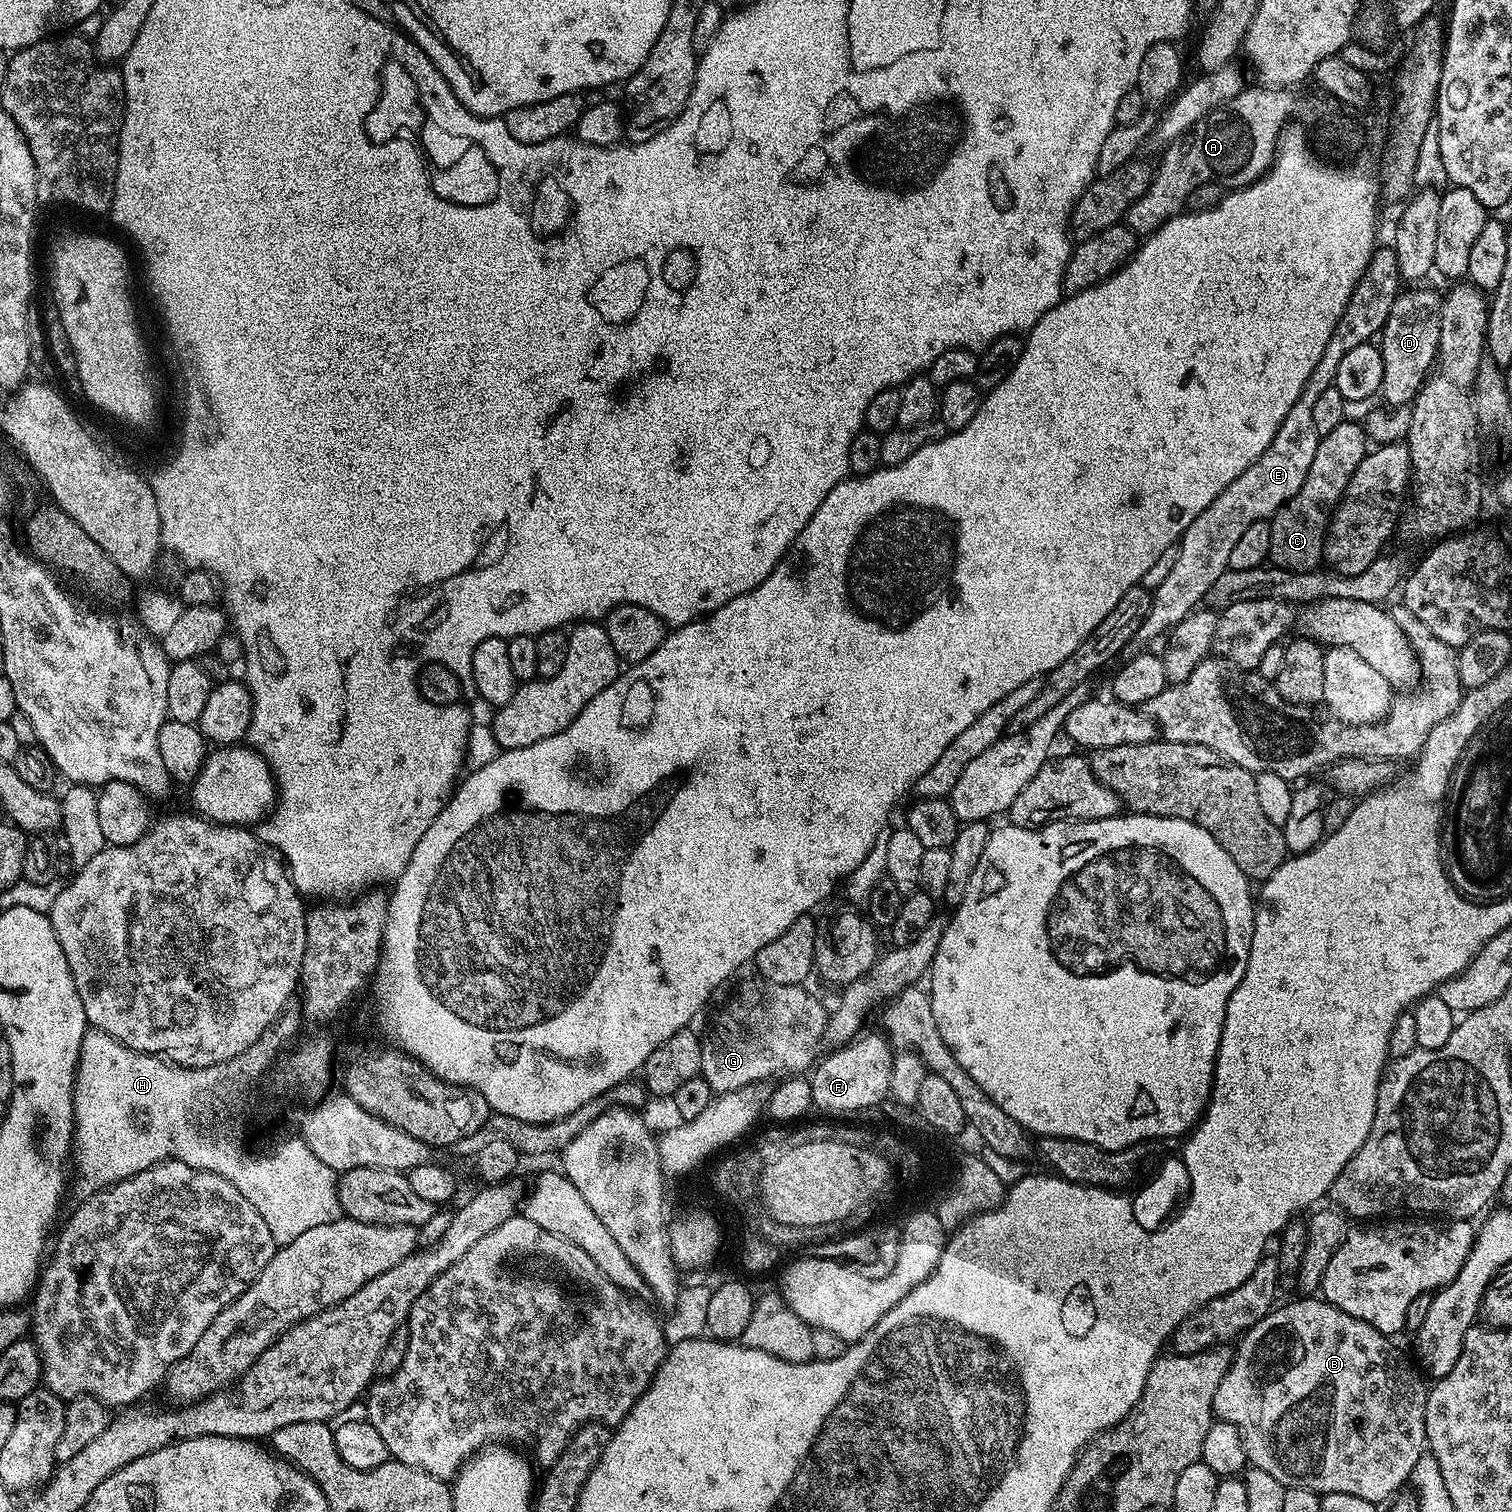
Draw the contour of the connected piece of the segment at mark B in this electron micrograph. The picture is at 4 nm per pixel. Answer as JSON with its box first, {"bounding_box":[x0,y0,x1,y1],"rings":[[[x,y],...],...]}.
{"bounding_box":[1213,1298,1429,1505],"rings":[[[1323,1298],[1298,1299],[1302,1300],[1296,1300],[1293,1304],[1282,1305],[1281,1303],[1273,1307],[1271,1312],[1268,1312],[1254,1327],[1239,1337],[1235,1345],[1237,1348],[1234,1348],[1232,1365],[1228,1367],[1228,1373],[1224,1375],[1222,1382],[1218,1382],[1218,1390],[1214,1392],[1213,1413],[1219,1419],[1235,1424],[1237,1430],[1240,1431],[1242,1442],[1246,1446],[1249,1465],[1258,1470],[1266,1470],[1266,1474],[1278,1478],[1278,1482],[1285,1488],[1309,1488],[1321,1494],[1326,1492],[1354,1494],[1358,1498],[1366,1498],[1366,1502],[1371,1504],[1383,1505],[1391,1501],[1403,1489],[1400,1488],[1403,1484],[1407,1485],[1411,1481],[1414,1466],[1425,1451],[1426,1398],[1429,1385],[1424,1384],[1425,1377],[1417,1371],[1413,1361],[1411,1359],[1408,1361],[1396,1349],[1396,1344],[1392,1341],[1395,1339],[1391,1335],[1380,1332],[1374,1326],[1346,1314]]]}

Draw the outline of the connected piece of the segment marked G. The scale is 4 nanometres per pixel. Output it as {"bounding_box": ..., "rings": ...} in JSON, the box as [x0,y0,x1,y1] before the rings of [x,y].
{"bounding_box":[700,980,828,1093],"rings":[[[748,980],[720,1009],[712,1020],[712,1029],[702,1040],[702,1066],[700,1075],[710,1082],[713,1093],[733,1092],[763,1085],[763,1080],[775,1081],[789,1074],[804,1074],[817,1063],[821,1055],[820,1043],[825,1043],[828,1031],[828,1012],[816,996],[807,992],[807,987],[778,986],[766,980]]]}

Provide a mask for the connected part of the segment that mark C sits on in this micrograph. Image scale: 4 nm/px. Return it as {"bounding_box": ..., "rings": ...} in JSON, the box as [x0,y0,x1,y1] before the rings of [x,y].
{"bounding_box":[1270,418,1370,572],"rings":[[[1345,418],[1330,434],[1320,438],[1318,454],[1310,465],[1310,474],[1302,482],[1302,490],[1290,498],[1276,511],[1270,523],[1270,560],[1275,567],[1289,568],[1295,572],[1311,572],[1321,567],[1324,560],[1324,539],[1328,537],[1329,513],[1344,499],[1346,486],[1358,470],[1358,462],[1370,450],[1370,439],[1363,423],[1355,424],[1352,418]]]}

